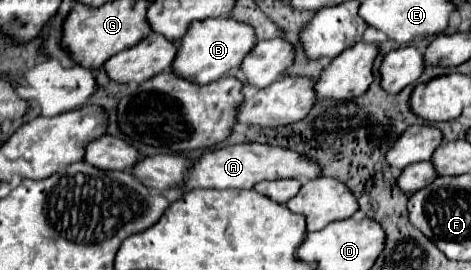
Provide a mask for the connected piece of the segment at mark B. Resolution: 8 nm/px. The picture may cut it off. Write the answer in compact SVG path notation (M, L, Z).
M232 17L204 19L204 21L194 21L190 33L186 33L186 37L182 37L182 41L176 45L178 45L178 57L172 67L174 73L198 85L206 85L208 81L216 81L230 69L238 69L242 65L244 57L252 53L256 45L256 31L252 25L234 21Z

